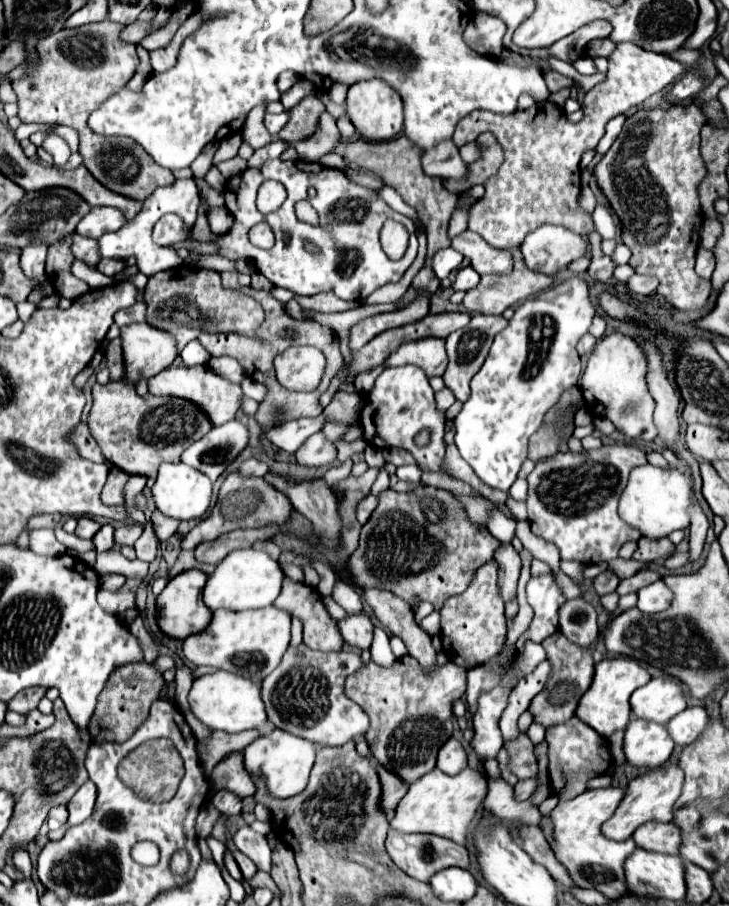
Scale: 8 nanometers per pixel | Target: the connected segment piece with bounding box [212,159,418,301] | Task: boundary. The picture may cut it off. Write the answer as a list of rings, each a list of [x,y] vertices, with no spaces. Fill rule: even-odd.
[[[268,159],[262,167],[248,167],[244,173],[234,175],[226,183],[224,191],[224,203],[230,215],[234,217],[232,227],[226,235],[212,241],[218,249],[218,255],[238,261],[246,259],[252,261],[254,269],[262,273],[272,285],[284,287],[296,295],[316,295],[322,291],[332,291],[336,297],[344,301],[364,301],[374,289],[396,283],[404,275],[404,271],[412,265],[418,253],[418,241],[416,241],[416,227],[414,223],[390,209],[372,189],[354,185],[346,179],[346,175],[338,169],[322,167],[320,163],[308,163],[308,161],[282,161],[282,159]],[[276,179],[286,187],[286,201],[284,205],[268,215],[262,215],[256,209],[256,193],[262,181]],[[308,187],[316,189],[316,197],[312,199],[312,207],[318,211],[318,225],[310,225],[304,221],[298,221],[294,215],[294,205],[300,199],[308,199],[306,191]],[[386,219],[400,221],[408,233],[408,249],[400,261],[392,261],[380,245],[380,229]],[[260,221],[268,221],[272,231],[276,233],[276,243],[272,249],[264,251],[254,247],[248,241],[248,231]],[[288,237],[288,245],[282,241]],[[306,241],[314,243],[318,247],[316,253],[306,251]]]

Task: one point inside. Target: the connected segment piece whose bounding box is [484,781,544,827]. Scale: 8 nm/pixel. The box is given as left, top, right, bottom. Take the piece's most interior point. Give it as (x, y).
(499, 799)

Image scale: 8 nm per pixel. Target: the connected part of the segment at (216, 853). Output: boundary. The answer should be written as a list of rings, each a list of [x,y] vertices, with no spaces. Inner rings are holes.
[[[210,835],[207,839],[207,844],[211,850],[212,858],[219,868],[224,867],[224,852],[226,851],[225,845]]]

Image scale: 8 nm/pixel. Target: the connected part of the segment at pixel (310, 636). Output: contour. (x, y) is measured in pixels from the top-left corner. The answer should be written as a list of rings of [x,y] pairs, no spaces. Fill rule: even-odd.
[[[286,577],[286,579],[282,581],[282,591],[280,591],[278,599],[274,601],[274,605],[276,605],[278,609],[288,611],[292,617],[298,617],[298,619],[302,621],[306,647],[310,647],[310,649],[314,649],[314,651],[340,651],[340,649],[342,649],[344,639],[342,639],[340,631],[338,631],[338,621],[330,617],[328,609],[326,609],[324,603],[322,603],[320,593],[318,593],[314,587],[310,587],[310,585],[306,585],[306,583],[296,583],[296,581],[292,581],[292,579]]]

